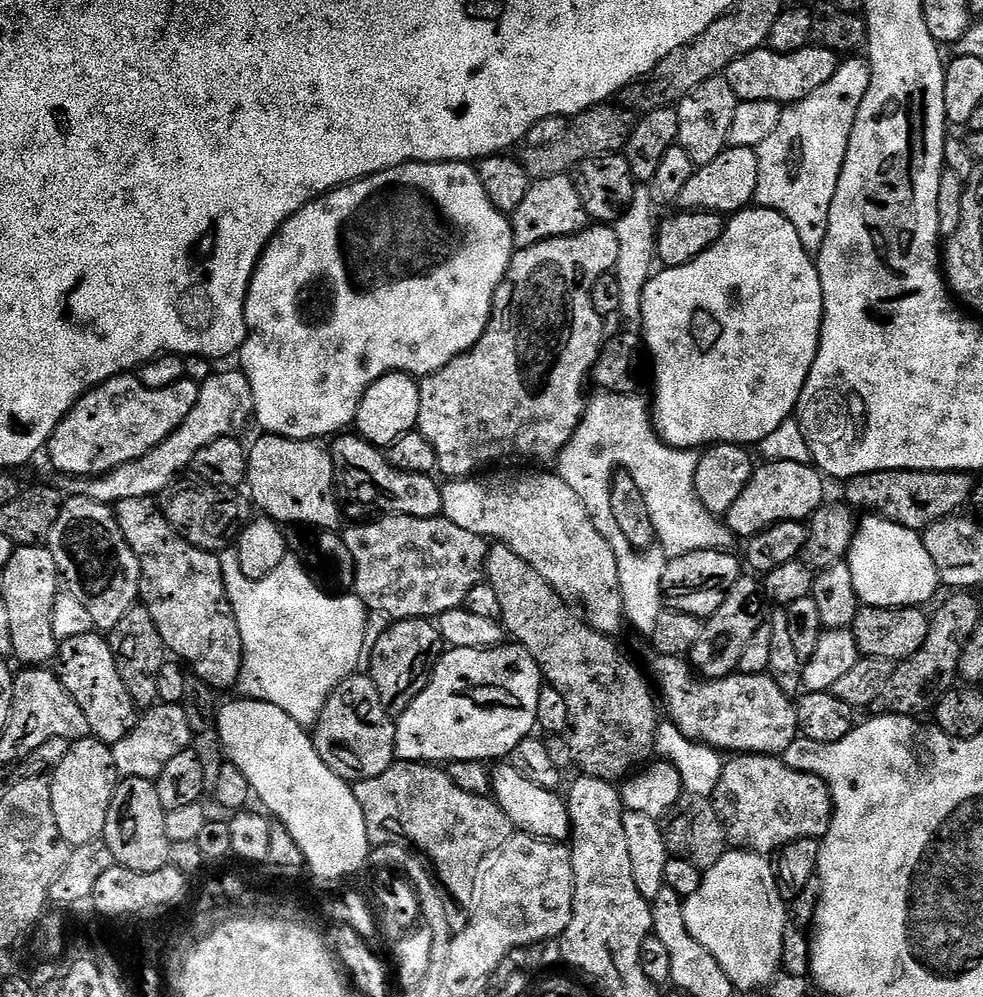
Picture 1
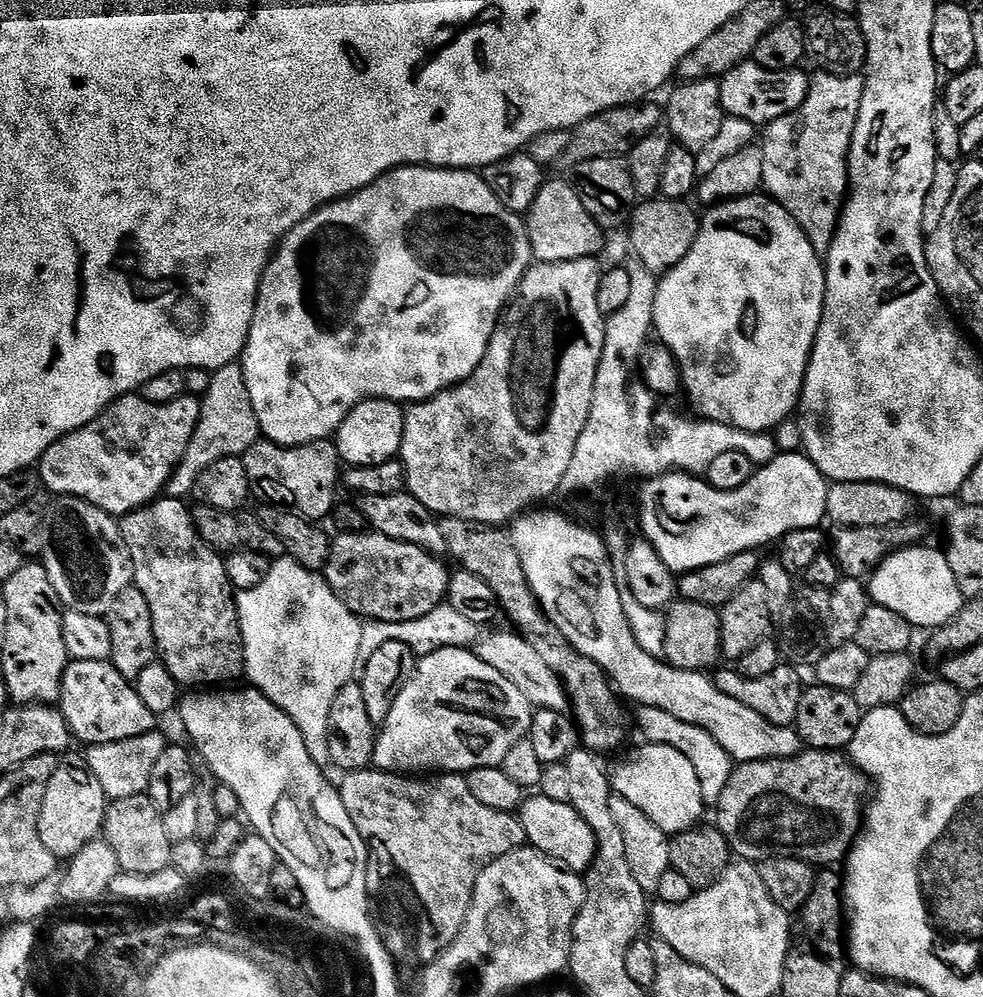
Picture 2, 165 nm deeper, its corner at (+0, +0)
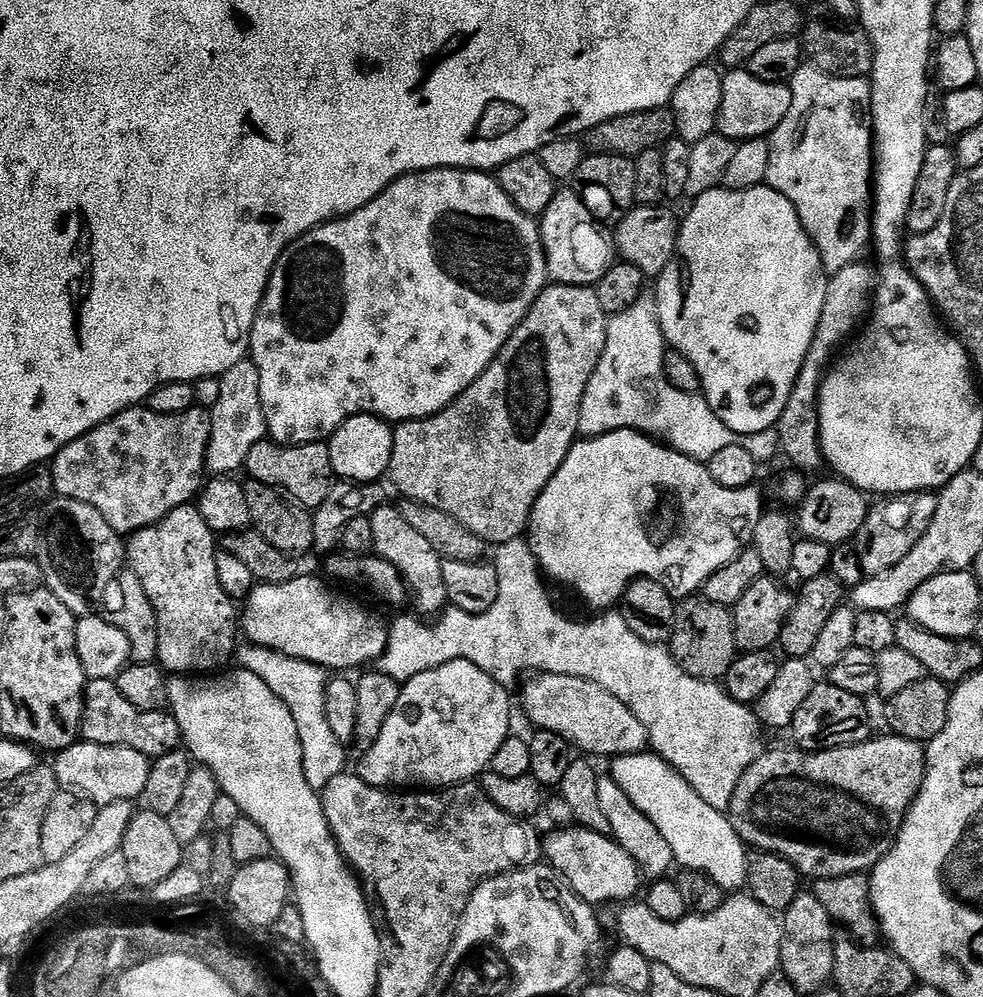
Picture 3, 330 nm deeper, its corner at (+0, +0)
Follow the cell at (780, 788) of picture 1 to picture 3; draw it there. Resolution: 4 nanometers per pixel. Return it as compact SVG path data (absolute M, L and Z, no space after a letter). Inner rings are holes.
M891 734L883 735L880 737L877 735L875 738L870 738L866 742L854 746L842 746L841 748L822 750L821 752L802 752L799 750L791 750L792 752L765 751L749 766L746 774L742 774L742 782L738 782L738 790L734 790L734 798L730 802L727 811L734 830L743 838L745 845L749 849L773 852L782 858L786 858L796 867L801 877L808 879L809 876L809 881L812 882L825 880L826 878L838 878L855 872L867 873L875 868L876 863L894 846L894 842L904 825L906 814L910 810L910 806L915 802L916 795L920 792L920 787L924 781L924 771L928 765L926 748L921 741L907 740L901 736Z

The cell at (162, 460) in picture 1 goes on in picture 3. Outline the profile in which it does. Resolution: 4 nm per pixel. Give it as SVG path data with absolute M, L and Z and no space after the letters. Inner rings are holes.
M252 359L239 360L219 379L221 389L218 402L210 410L212 429L204 463L205 469L212 476L236 474L239 468L241 471L247 465L250 450L254 450L254 446L268 436L268 423L260 397L258 366L254 366Z

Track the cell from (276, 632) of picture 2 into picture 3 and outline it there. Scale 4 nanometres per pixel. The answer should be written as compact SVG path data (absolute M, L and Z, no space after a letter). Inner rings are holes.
M244 646L239 649L239 667L243 671L254 674L286 702L286 710L294 714L294 722L298 726L298 738L302 742L302 770L306 774L306 782L317 790L323 790L333 778L338 778L349 767L346 746L338 742L338 738L330 731L330 721L326 718L326 686L330 679L329 669L311 664L298 658L290 658L281 652L269 648Z

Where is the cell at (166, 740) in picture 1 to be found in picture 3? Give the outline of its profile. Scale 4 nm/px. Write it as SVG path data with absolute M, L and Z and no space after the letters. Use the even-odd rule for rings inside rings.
M77 742L55 753L54 760L57 785L63 791L85 796L97 806L123 800L139 801L146 790L146 778L150 778L149 757L126 746Z

